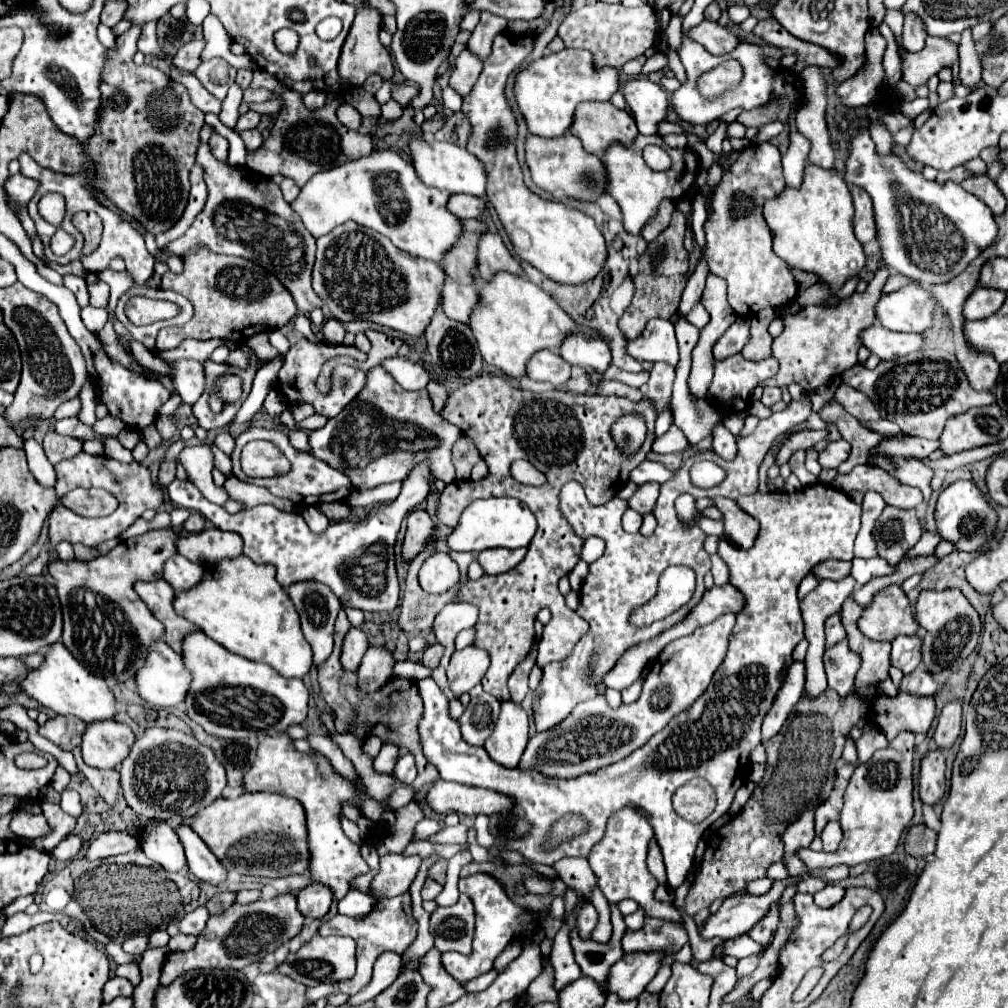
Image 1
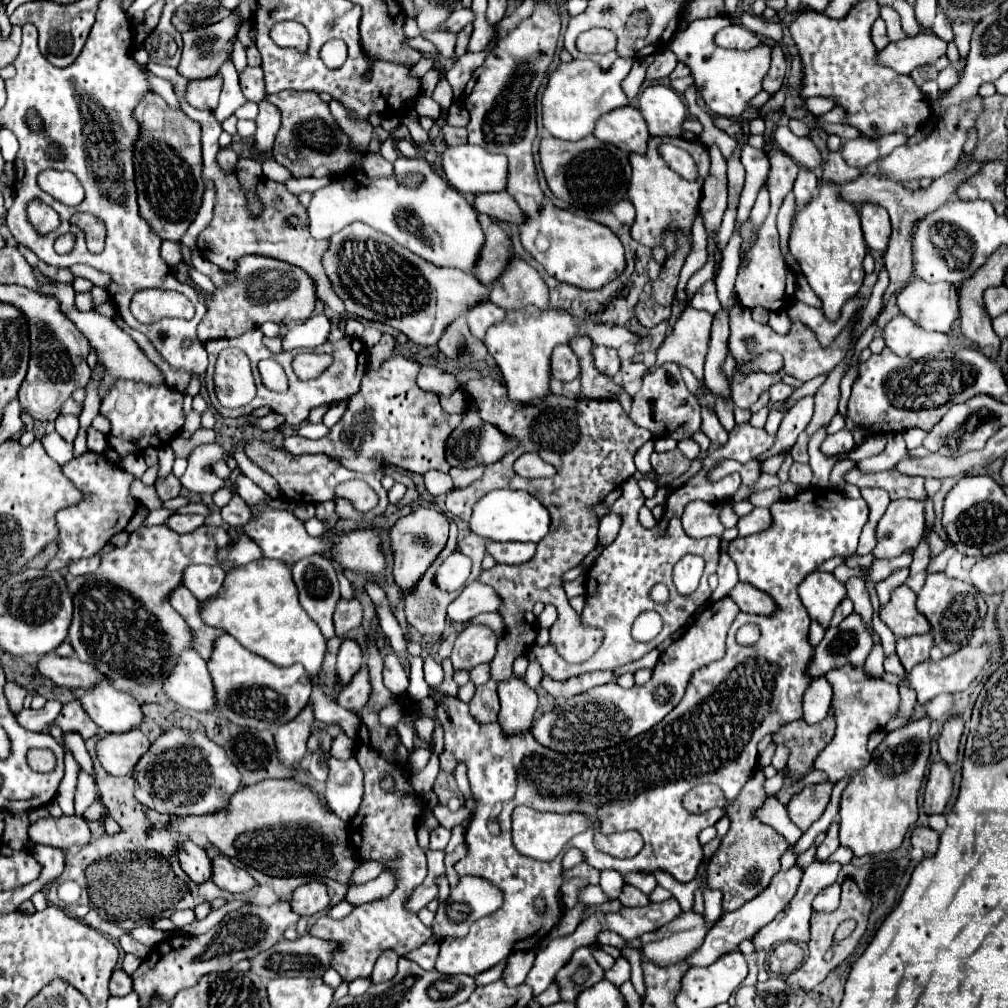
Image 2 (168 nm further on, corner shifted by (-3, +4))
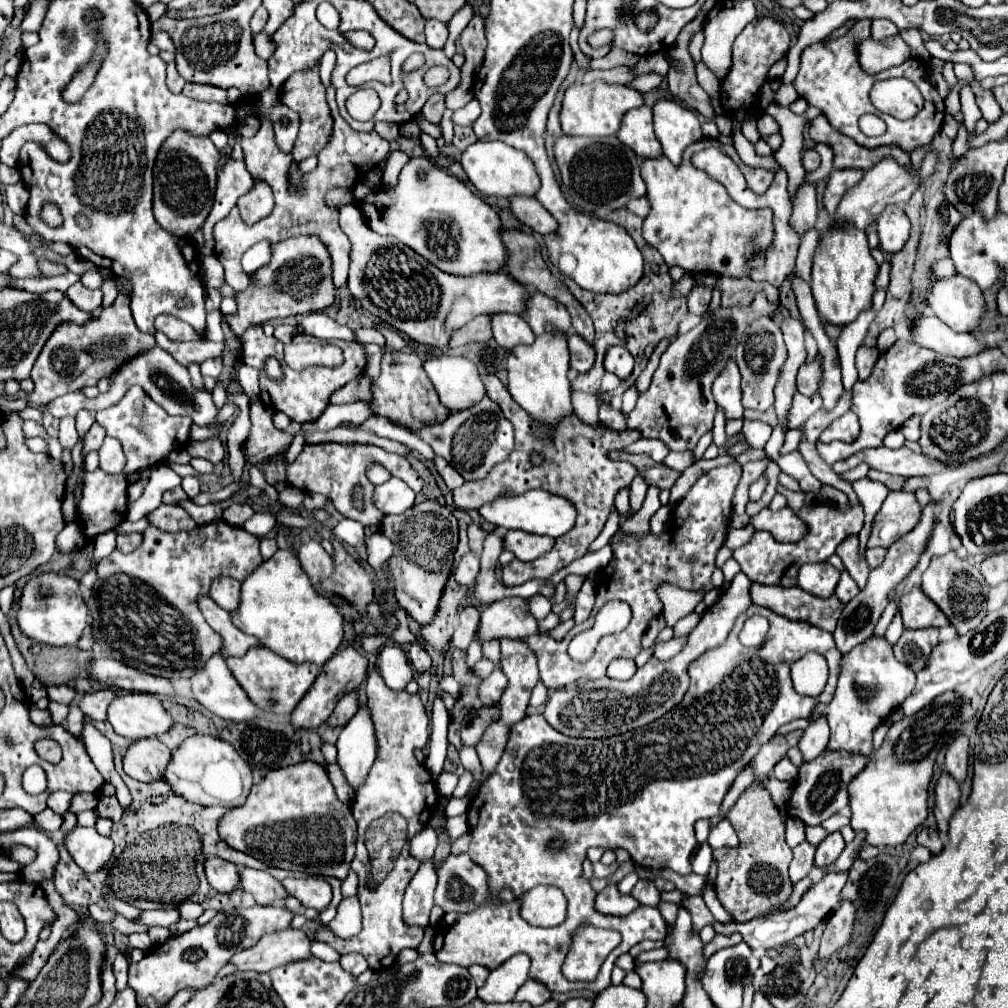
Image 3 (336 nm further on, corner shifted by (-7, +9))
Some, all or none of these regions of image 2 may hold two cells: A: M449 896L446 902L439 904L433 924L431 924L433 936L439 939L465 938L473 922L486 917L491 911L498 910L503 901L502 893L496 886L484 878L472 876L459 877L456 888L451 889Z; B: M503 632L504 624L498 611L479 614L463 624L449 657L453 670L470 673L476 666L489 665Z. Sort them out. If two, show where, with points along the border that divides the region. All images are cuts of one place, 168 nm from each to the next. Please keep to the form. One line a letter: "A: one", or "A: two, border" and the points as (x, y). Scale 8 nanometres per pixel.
A: one
B: two, border (462, 627), (469, 624), (485, 624), (498, 636)

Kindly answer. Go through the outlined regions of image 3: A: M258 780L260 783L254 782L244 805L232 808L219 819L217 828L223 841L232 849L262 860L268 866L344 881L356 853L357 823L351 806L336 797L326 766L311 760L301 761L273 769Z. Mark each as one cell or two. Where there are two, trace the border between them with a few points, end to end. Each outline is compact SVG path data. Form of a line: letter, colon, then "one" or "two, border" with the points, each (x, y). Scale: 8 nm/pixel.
A: one

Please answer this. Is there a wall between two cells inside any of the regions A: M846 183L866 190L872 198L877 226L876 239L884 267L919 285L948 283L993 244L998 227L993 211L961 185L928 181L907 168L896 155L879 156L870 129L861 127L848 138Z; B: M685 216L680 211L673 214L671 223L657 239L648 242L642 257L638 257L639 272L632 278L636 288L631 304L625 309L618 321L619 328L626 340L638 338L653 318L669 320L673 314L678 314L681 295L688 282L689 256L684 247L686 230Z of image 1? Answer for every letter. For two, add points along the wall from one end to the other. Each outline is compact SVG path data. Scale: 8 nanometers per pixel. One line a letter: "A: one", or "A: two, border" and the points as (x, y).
A: one
B: one

